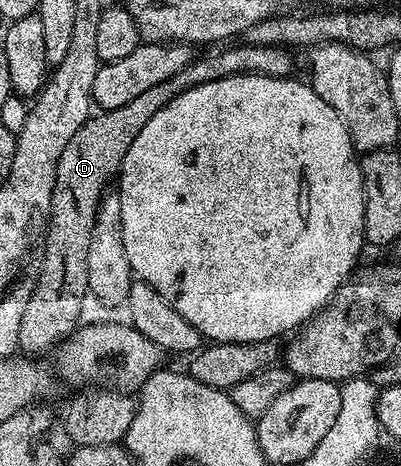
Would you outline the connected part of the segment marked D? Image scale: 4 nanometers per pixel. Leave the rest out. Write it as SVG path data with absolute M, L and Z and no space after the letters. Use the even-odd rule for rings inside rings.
M240 43L217 48L220 49L217 53L208 53L205 57L197 56L189 65L182 67L182 71L142 91L142 95L130 99L130 103L125 103L123 107L93 112L86 123L74 131L70 143L66 143L66 151L62 151L56 164L54 195L50 203L43 255L40 258L39 278L35 281L34 291L23 312L22 322L19 323L21 352L40 355L36 353L51 346L53 348L79 326L84 301L89 294L87 252L98 207L106 196L104 188L119 178L126 151L130 151L130 143L138 139L138 131L142 131L142 127L154 119L156 112L162 111L170 99L178 99L178 95L194 87L202 87L202 83L214 83L234 75L262 75L270 79L282 79L295 74L296 61L288 54L291 52L285 46L236 44Z

